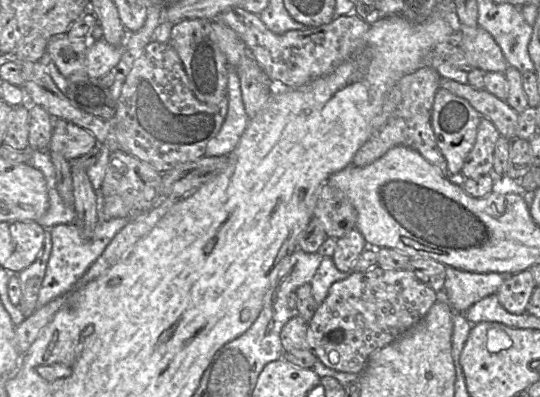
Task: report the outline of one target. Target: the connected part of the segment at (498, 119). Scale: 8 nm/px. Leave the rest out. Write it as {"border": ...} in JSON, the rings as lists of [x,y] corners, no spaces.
{"border":[[[440,78],[440,88],[466,99],[482,117],[488,118],[501,136],[516,139],[519,114],[505,100],[498,99],[485,89],[477,90],[468,84]]]}

